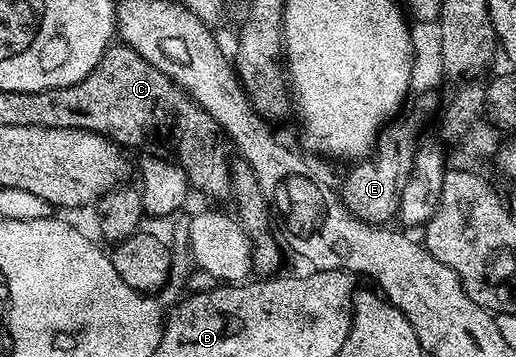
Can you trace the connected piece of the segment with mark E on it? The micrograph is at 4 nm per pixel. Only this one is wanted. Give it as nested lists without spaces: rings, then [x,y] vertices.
[[[416,100],[399,114],[398,118],[387,122],[376,137],[376,147],[373,155],[366,160],[357,162],[348,177],[342,183],[338,196],[344,206],[360,218],[371,224],[387,224],[391,217],[395,218],[400,208],[403,187],[413,171],[416,153],[420,148],[418,137],[424,125],[430,123],[441,110],[442,105],[432,105],[432,109],[416,109]]]

